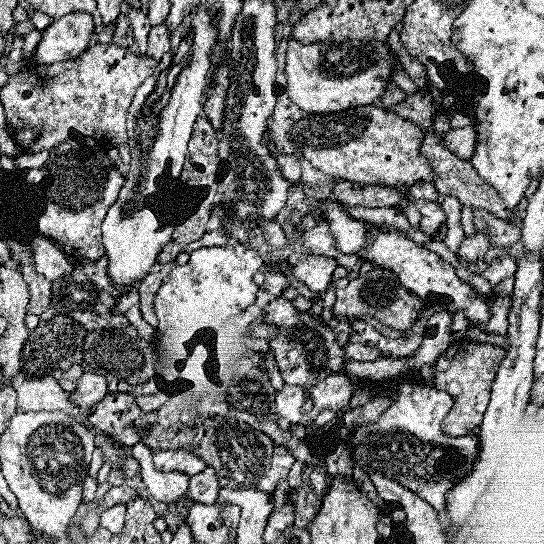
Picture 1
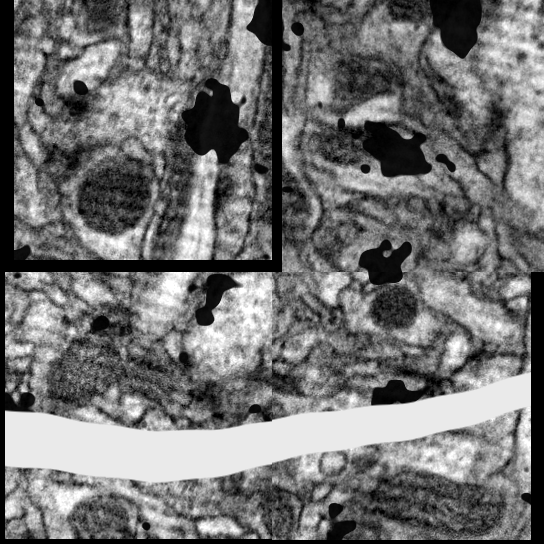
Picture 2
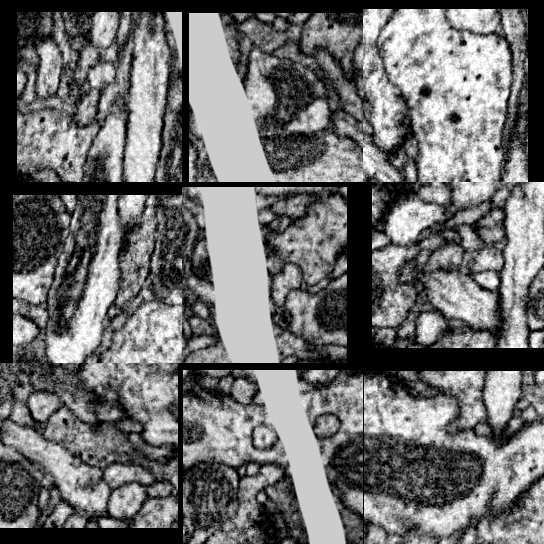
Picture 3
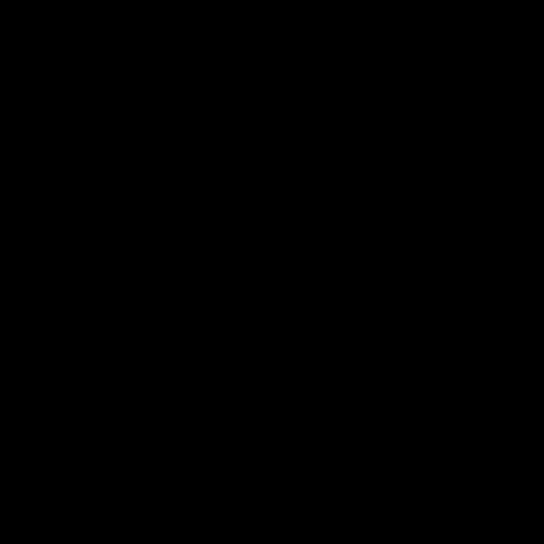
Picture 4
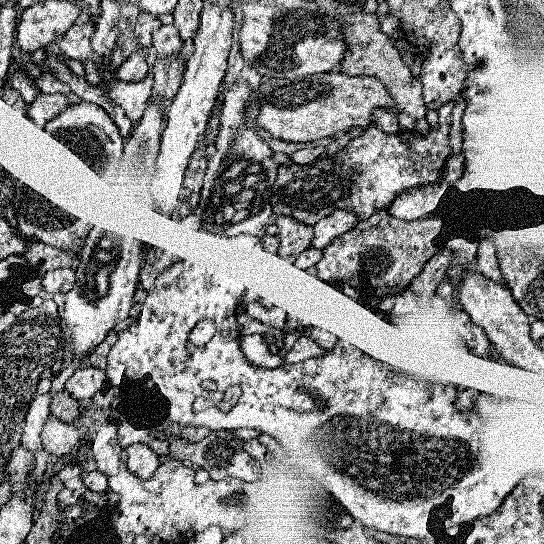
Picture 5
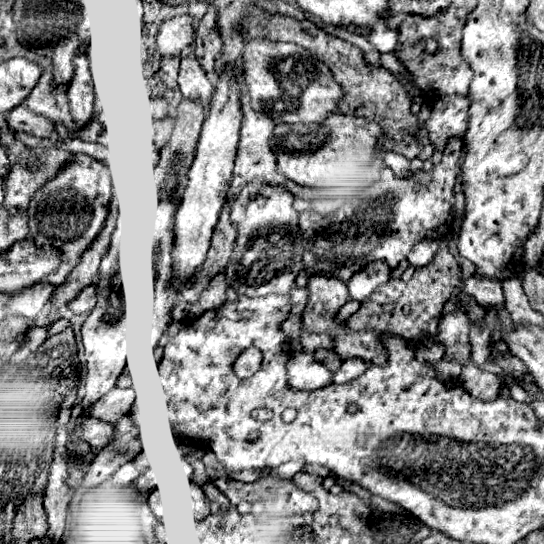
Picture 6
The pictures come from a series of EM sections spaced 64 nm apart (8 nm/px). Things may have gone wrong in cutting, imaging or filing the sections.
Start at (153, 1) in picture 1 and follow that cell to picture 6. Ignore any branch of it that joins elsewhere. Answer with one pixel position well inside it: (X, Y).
(193, 80)

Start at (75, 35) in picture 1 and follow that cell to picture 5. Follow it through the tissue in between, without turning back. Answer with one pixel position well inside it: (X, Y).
(43, 22)

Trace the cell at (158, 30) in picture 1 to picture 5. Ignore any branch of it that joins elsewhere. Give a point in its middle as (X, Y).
(134, 69)

